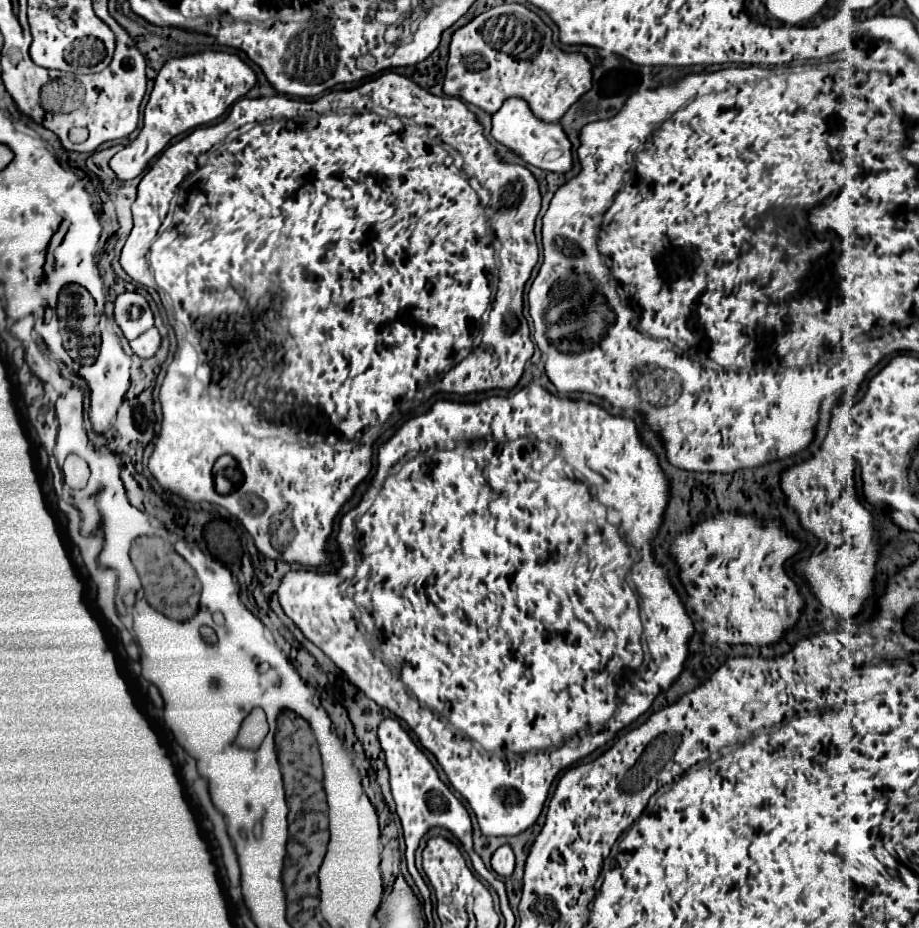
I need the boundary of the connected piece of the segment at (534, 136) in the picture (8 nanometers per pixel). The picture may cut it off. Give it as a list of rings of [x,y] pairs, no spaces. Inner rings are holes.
[[[521,97],[507,99],[501,105],[501,111],[497,111],[493,115],[491,135],[495,137],[495,141],[503,143],[505,147],[509,147],[517,155],[521,155],[521,159],[525,163],[535,165],[539,169],[553,171],[553,173],[567,173],[571,169],[571,165],[573,165],[573,159],[571,159],[571,143],[569,143],[567,135],[563,133],[561,125],[559,123],[539,121],[531,113],[531,107],[525,101],[521,101]]]

